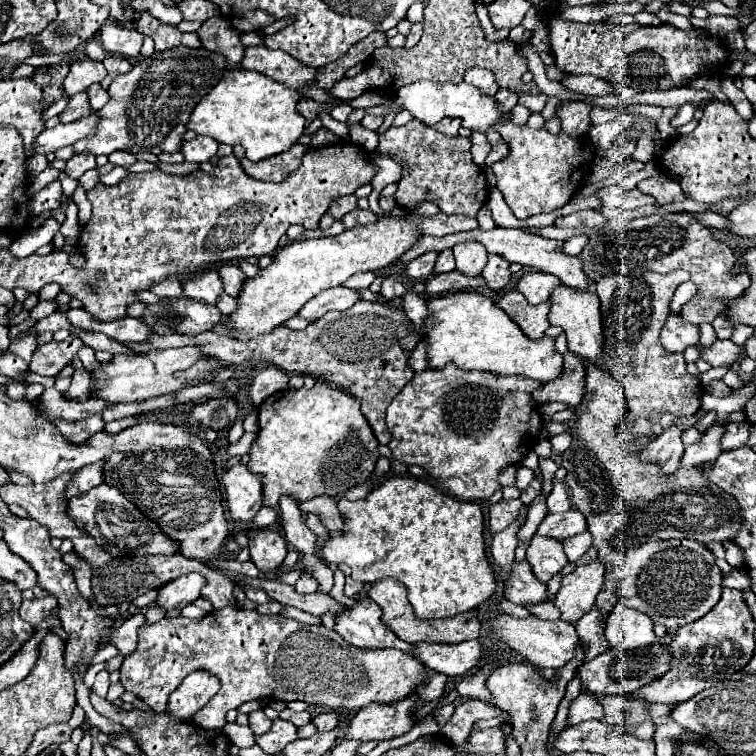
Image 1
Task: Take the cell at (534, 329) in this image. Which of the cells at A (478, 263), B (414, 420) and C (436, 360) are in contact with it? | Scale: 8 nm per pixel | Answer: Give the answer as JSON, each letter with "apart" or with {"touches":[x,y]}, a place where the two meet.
{"A":"apart","B":"apart","C":{"touches":[517,324]}}

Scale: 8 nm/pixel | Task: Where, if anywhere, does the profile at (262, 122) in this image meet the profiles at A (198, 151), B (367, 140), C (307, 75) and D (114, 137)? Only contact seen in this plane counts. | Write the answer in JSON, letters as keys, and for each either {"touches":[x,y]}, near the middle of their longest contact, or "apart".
{"A":{"touches":[210,136]},"B":"apart","C":{"touches":[269,77]},"D":{"touches":[202,97]}}

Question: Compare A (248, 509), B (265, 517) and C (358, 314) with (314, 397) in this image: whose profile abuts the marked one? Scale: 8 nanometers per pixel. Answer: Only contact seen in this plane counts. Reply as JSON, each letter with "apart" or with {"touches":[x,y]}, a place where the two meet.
{"A":{"touches":[262,481]},"B":{"touches":[271,507]},"C":{"touches":[359,402]}}

